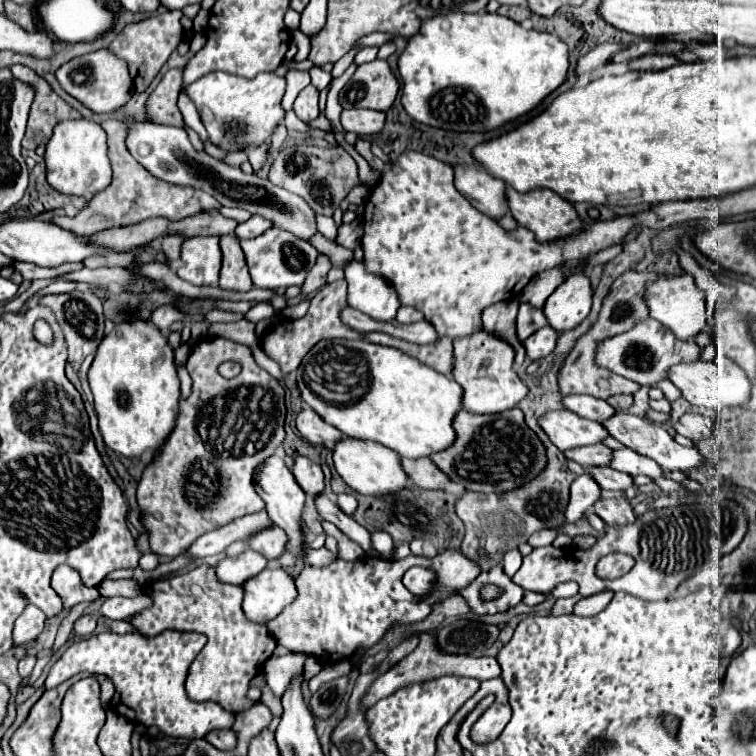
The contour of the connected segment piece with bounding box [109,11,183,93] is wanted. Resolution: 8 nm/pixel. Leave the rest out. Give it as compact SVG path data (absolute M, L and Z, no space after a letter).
M165 11L165 13L153 15L149 19L143 19L139 23L129 23L121 29L121 33L109 45L109 49L115 55L119 55L121 59L125 59L129 63L129 71L133 75L137 93L145 91L151 85L151 81L155 79L159 69L165 65L169 55L183 41L183 27L181 27L181 21L179 21L181 17L183 17L181 11Z

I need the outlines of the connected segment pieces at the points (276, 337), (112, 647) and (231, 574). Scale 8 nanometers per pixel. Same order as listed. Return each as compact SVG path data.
M345 279L341 281L333 281L325 287L321 287L317 291L317 295L311 299L311 307L307 311L305 317L301 319L295 319L295 321L275 321L267 331L265 335L261 337L261 349L263 353L277 361L281 371L285 373L291 373L299 367L301 359L307 355L307 351L319 343L321 339L365 339L363 333L351 329L349 325L345 325L341 321L341 311L347 307L347 283Z
M163 631L151 639L137 633L99 633L77 641L67 649L65 655L61 655L61 659L51 667L45 689L57 687L81 671L103 673L115 685L113 707L123 711L123 715L127 715L131 721L153 725L173 737L201 739L211 729L229 729L233 725L233 713L225 711L217 703L191 701L185 693L187 669L195 655L205 647L205 641L207 639L201 633L181 631Z
M245 549L237 557L225 557L215 565L215 575L221 583L231 583L231 585L243 585L247 579L257 575L267 567L267 559L253 551Z

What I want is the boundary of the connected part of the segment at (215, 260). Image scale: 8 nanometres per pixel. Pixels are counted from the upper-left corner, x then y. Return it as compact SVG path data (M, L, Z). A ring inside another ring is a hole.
M199 235L185 239L181 245L181 267L177 275L193 285L217 285L221 269L219 237Z

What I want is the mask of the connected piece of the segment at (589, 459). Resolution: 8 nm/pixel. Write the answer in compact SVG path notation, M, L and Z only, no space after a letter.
M603 443L589 445L589 447L577 447L565 451L565 455L573 461L577 461L583 467L595 467L595 465L607 465L611 461L611 449Z

